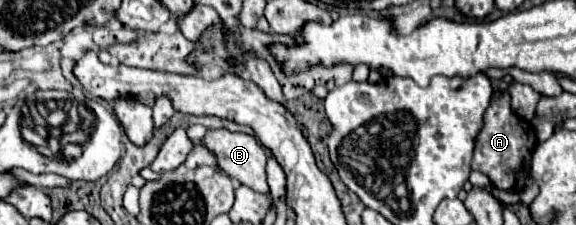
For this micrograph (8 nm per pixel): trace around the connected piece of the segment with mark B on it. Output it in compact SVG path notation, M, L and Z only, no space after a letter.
M211 129L207 131L203 143L217 155L221 171L225 171L235 183L269 195L265 175L267 155L255 137L231 133L227 129Z

